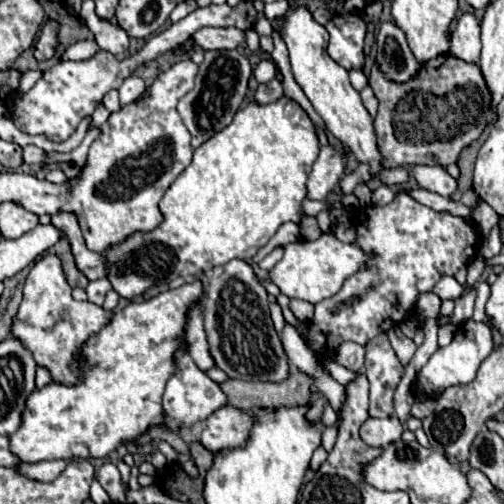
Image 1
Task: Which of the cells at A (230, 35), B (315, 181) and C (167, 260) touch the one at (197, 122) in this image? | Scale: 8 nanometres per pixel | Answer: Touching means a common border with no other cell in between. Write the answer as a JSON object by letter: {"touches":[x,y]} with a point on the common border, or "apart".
{"A":{"touches":[221,49]},"B":"apart","C":{"touches":[222,128]}}

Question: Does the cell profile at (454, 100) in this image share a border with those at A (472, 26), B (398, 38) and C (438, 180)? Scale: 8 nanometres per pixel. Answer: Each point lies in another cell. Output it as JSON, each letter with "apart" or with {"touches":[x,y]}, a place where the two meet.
{"A":{"touches":[462,59]},"B":{"touches":[394,80]},"C":{"touches":[427,164]}}

